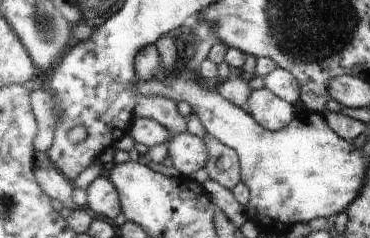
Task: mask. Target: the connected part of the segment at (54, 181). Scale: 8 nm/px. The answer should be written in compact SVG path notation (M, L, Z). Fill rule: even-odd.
M37 152L35 170L41 189L50 198L61 201L64 207L68 207L72 211L77 207L71 197L75 186L71 187L68 179L56 168L56 165L49 159L46 153Z

